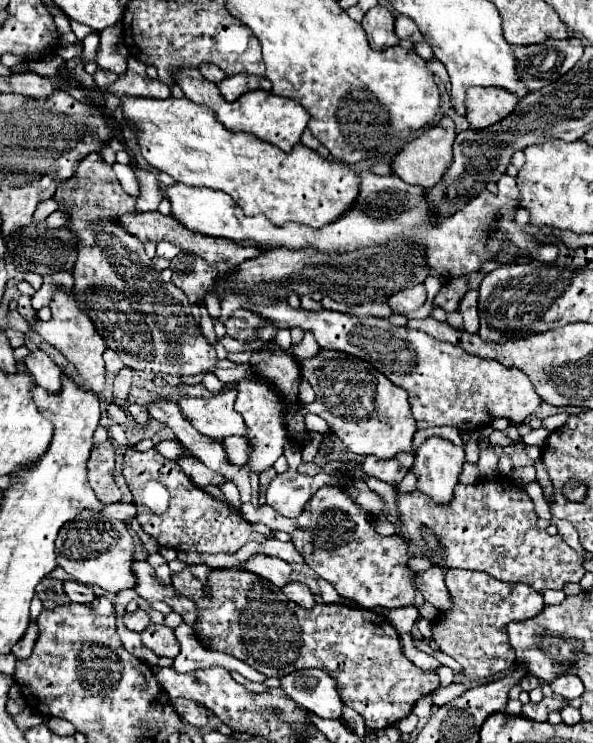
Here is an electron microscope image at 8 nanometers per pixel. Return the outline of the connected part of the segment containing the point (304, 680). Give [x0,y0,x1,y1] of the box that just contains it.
[280,670,342,720]

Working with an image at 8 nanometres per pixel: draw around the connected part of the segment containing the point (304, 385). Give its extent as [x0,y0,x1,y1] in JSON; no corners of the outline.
[298,378,314,404]

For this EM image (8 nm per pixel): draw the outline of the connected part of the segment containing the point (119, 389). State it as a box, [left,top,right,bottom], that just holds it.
[112,368,132,410]

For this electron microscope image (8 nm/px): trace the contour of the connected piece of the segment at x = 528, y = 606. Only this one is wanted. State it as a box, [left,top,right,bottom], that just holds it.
[432,568,544,680]

